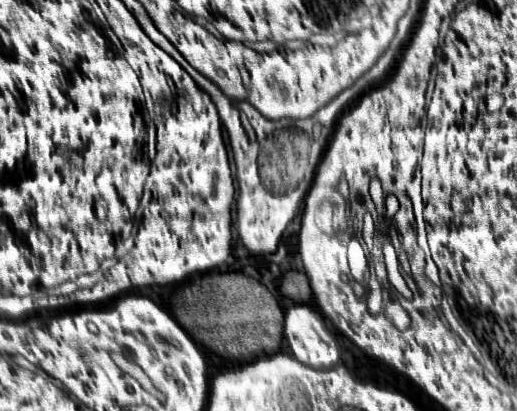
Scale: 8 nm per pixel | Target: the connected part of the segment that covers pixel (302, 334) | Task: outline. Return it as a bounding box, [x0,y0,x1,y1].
[285,305,341,369]

